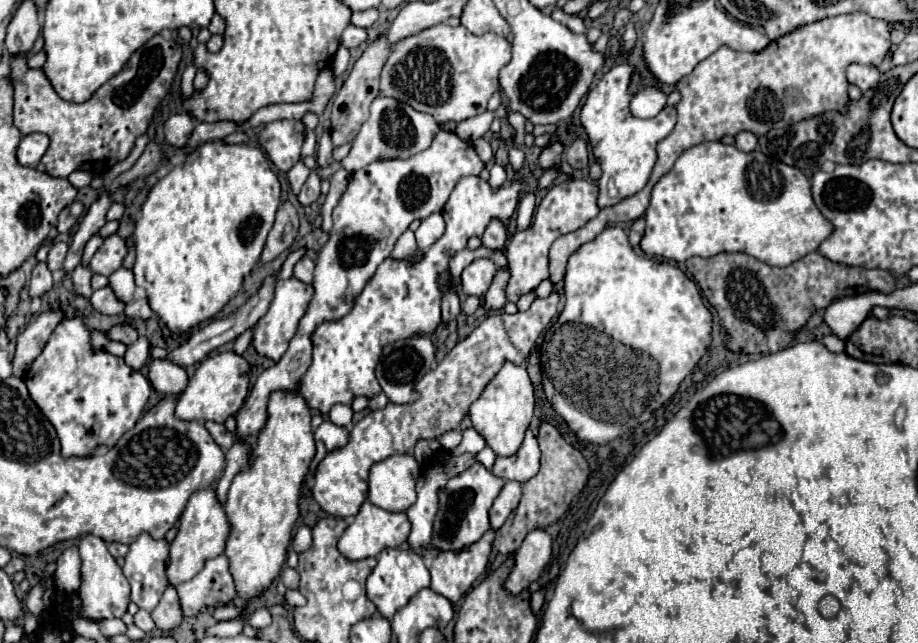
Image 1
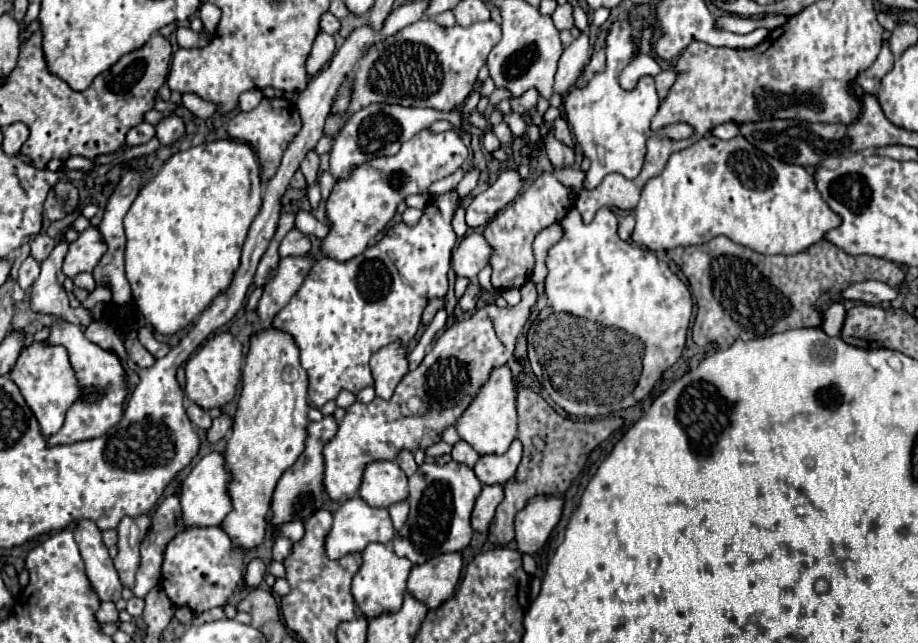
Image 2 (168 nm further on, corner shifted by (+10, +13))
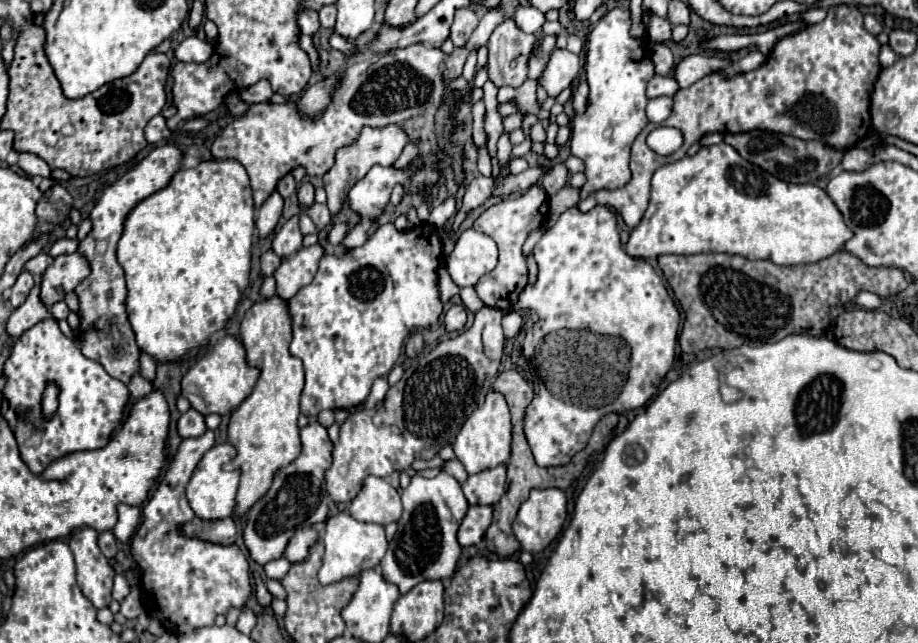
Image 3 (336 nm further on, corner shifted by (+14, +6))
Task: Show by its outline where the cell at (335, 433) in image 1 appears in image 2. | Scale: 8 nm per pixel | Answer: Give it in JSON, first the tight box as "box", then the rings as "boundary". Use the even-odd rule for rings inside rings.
{"box":[272,415,338,525],"boundary":[[[332,415],[324,417],[318,423],[308,423],[308,439],[306,439],[306,449],[298,457],[298,461],[280,477],[274,497],[272,497],[272,513],[274,513],[274,525],[286,523],[286,521],[306,521],[314,511],[318,511],[324,503],[324,487],[322,487],[322,473],[324,473],[324,457],[322,457],[322,447],[336,435],[338,423]]]}

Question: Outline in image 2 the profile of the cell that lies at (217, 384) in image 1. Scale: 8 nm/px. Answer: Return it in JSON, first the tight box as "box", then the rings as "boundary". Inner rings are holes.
{"box":[184,333,242,409],"boundary":[[[220,333],[208,339],[202,347],[194,351],[194,355],[186,363],[186,387],[184,395],[202,409],[224,407],[236,395],[236,385],[240,381],[240,365],[242,365],[242,345],[230,333]]]}

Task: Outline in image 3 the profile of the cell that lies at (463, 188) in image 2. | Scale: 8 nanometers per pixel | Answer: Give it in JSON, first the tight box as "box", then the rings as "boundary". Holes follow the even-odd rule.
{"box":[428,196,456,228],"boundary":[[[450,196],[450,198],[446,198],[442,204],[438,204],[436,208],[432,208],[428,222],[430,222],[434,228],[442,228],[442,226],[446,224],[446,220],[448,220],[454,212],[456,212],[456,202],[454,202],[454,198]]]}

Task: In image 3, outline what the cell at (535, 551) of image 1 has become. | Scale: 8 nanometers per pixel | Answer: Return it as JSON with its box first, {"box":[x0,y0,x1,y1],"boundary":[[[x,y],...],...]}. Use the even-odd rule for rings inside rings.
{"box":[514,488,566,552],"boundary":[[[558,488],[532,490],[514,520],[514,534],[526,552],[542,552],[562,530],[566,494]]]}

